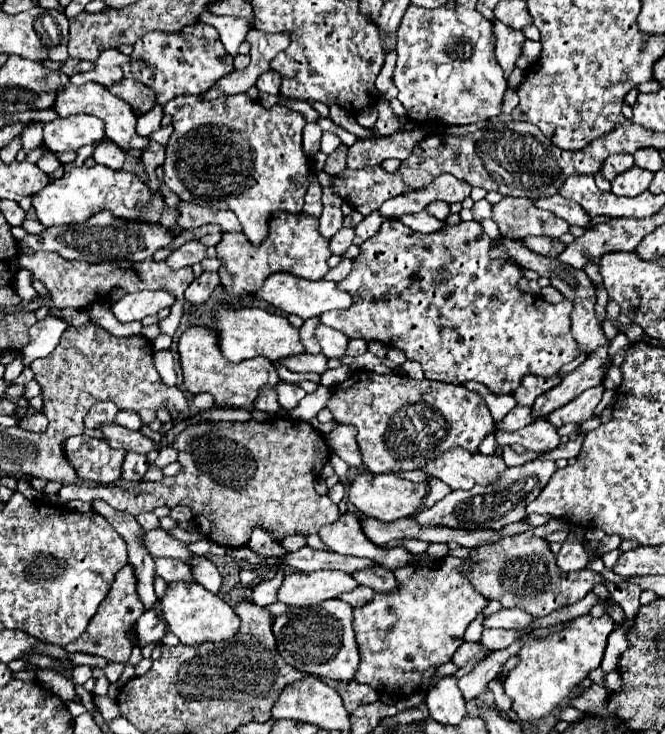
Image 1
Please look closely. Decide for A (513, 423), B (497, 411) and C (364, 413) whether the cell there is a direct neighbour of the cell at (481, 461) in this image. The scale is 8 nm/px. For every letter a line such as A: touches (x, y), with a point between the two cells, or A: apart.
A: apart
B: apart
C: touches (447, 450)

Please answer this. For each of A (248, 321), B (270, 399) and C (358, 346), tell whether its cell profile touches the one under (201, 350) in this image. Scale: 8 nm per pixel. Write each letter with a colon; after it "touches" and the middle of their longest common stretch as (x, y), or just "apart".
A: touches (237, 362)
B: touches (259, 393)
C: apart

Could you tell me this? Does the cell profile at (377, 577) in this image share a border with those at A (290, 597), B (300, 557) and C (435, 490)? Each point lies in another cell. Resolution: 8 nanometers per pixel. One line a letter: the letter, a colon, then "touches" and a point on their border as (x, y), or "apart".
A: touches (354, 579)
B: touches (362, 569)
C: apart

